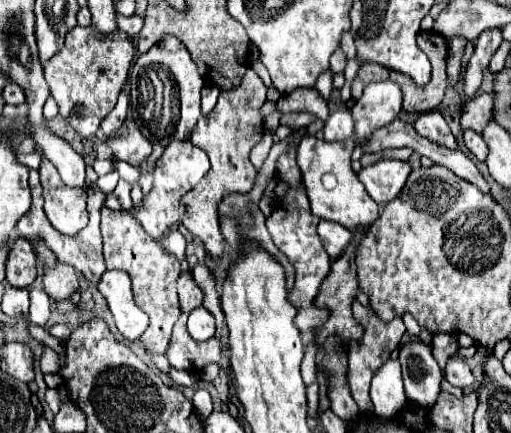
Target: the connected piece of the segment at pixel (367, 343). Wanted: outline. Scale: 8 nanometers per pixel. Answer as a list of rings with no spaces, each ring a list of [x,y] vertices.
[[[359,302],[353,304],[353,318],[357,318],[357,322],[363,326],[363,340],[361,344],[353,344],[353,348],[349,348],[349,388],[353,400],[359,406],[359,412],[373,414],[373,404],[369,398],[369,382],[373,380],[375,370],[379,370],[385,364],[385,360],[391,358],[391,352],[399,348],[401,336],[405,334],[405,324],[401,318],[395,318],[393,322],[381,322],[377,320],[371,308],[363,308]]]

